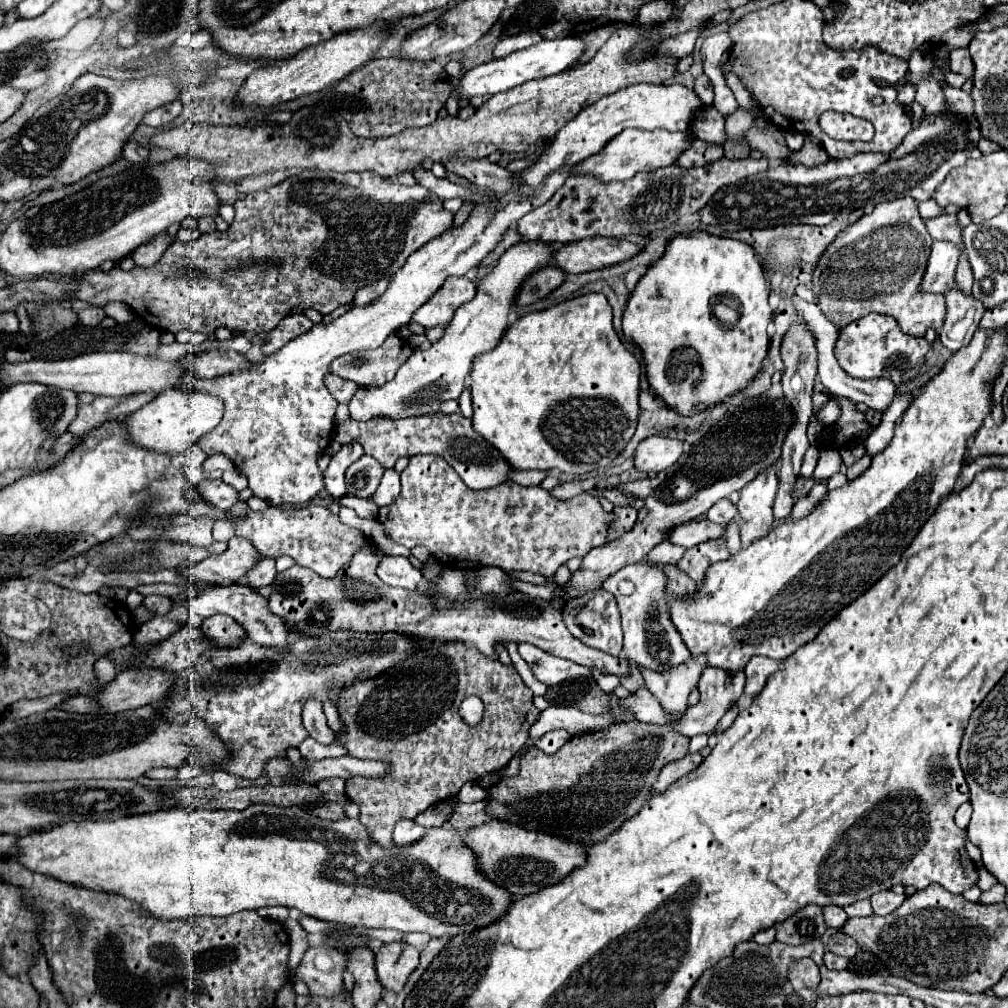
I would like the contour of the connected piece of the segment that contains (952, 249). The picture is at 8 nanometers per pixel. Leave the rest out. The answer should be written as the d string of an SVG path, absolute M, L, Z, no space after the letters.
M935 241L931 247L927 271L923 275L923 283L919 285L919 291L923 293L943 293L947 285L955 281L955 267L959 259L959 249L955 243L943 243Z

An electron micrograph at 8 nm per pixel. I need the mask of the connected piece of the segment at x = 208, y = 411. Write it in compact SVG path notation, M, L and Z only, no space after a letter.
M167 389L159 393L151 403L131 413L125 423L131 433L131 441L145 449L153 449L159 453L181 455L185 453L197 439L209 433L223 415L223 401L215 395L207 395L201 391L183 391L183 389Z

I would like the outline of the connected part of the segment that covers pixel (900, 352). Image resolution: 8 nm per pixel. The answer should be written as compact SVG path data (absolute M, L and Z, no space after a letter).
M871 313L865 317L855 319L847 327L841 329L837 345L835 345L835 359L843 367L843 371L857 379L891 379L897 387L915 379L925 365L925 355L933 347L927 343L925 337L911 337L899 331L899 323L891 319L891 315Z

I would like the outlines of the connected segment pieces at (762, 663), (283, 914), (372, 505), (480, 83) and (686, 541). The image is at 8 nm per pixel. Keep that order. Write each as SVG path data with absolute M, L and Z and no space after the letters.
M755 655L749 659L747 667L745 667L745 675L747 675L747 685L745 685L745 693L747 695L757 695L767 677L771 673L775 673L779 669L779 663L775 659L767 659L767 657L761 657L761 655Z
M261 907L257 913L265 919L275 919L275 921L285 921L289 915L285 907Z
M347 495L345 499L339 499L339 505L355 509L361 519L377 519L379 517L379 505L369 499L357 499L353 495Z
M563 37L563 39L553 39L553 41L539 41L537 45L531 45L527 49L521 49L521 51L515 51L503 59L493 59L489 63L483 63L475 69L471 69L463 81L459 83L459 87L455 89L455 95L457 97L465 97L465 99L471 99L475 95L495 95L495 93L501 93L501 91L507 91L511 87L517 87L517 85L523 85L527 81L533 81L533 79L543 79L543 77L549 77L549 75L557 75L557 73L563 73L567 69L573 69L579 65L579 61L583 59L587 51L587 43L579 37Z
M703 519L703 521L691 521L691 523L683 523L679 527L673 527L665 539L673 545L681 545L681 547L689 549L689 547L695 547L709 539L717 539L723 533L725 533L725 527Z

